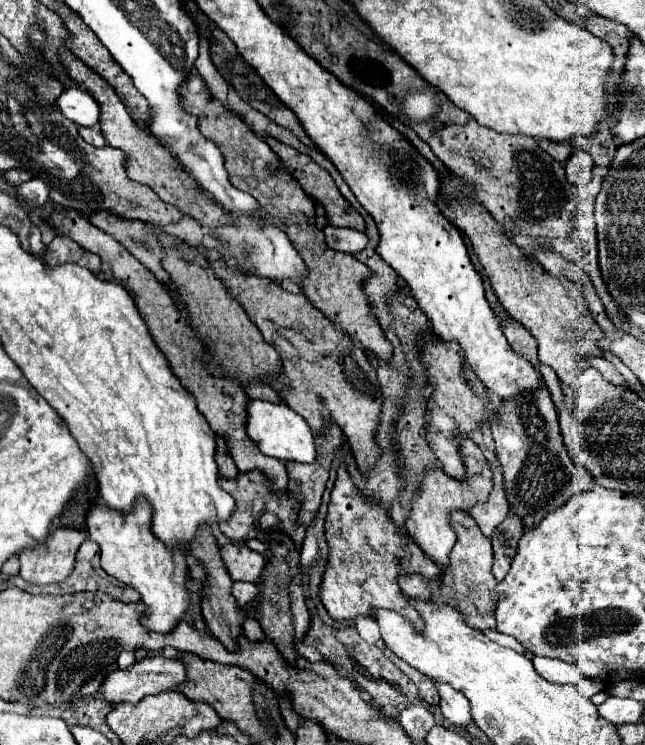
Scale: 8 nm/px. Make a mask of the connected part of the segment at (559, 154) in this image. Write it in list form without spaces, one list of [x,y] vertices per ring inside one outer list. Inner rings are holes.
[[[542,139],[540,141],[540,147],[544,151],[548,151],[556,161],[566,161],[572,155],[572,151],[574,151],[574,145],[572,143],[552,143],[548,139]]]

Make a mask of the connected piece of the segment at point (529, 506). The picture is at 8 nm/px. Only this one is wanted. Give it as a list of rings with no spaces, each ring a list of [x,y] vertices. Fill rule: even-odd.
[[[546,385],[528,395],[516,395],[508,403],[500,401],[490,421],[496,441],[496,455],[504,471],[506,499],[526,529],[536,527],[548,513],[564,505],[572,495],[594,485],[586,467],[574,465],[558,427],[558,413]]]

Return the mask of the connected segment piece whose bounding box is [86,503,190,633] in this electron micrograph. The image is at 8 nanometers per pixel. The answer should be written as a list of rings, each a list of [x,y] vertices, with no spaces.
[[[94,503],[86,515],[86,527],[90,541],[98,543],[100,547],[102,569],[142,595],[142,603],[148,607],[148,615],[142,617],[142,623],[158,633],[172,631],[178,621],[186,617],[186,607],[190,603],[186,589],[188,567],[182,551],[168,551],[168,547],[164,547],[164,543],[152,535],[152,507],[146,503],[136,503],[136,511],[124,515]]]

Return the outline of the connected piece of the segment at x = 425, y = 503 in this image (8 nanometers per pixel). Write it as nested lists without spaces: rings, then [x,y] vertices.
[[[456,435],[454,439],[458,443],[460,457],[466,465],[466,477],[460,481],[460,479],[452,479],[450,475],[446,475],[440,467],[428,469],[424,473],[418,493],[412,499],[412,511],[406,521],[406,531],[410,533],[410,537],[416,539],[416,543],[422,547],[422,551],[440,567],[448,567],[448,553],[456,543],[456,533],[448,525],[448,511],[452,511],[452,509],[468,511],[472,505],[486,501],[490,495],[490,489],[492,489],[492,471],[484,459],[480,447],[472,439],[462,437],[462,435]]]

